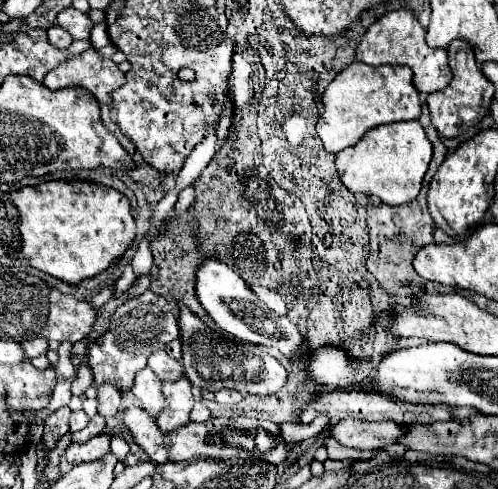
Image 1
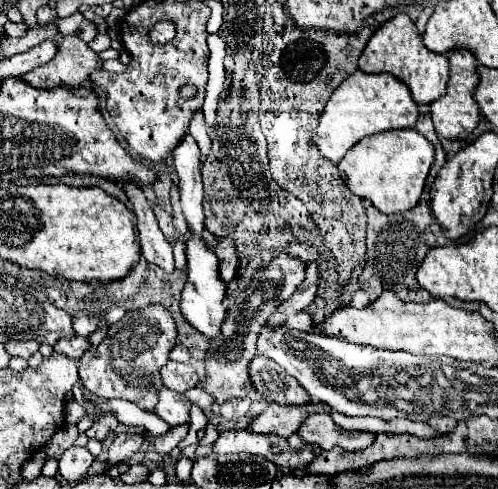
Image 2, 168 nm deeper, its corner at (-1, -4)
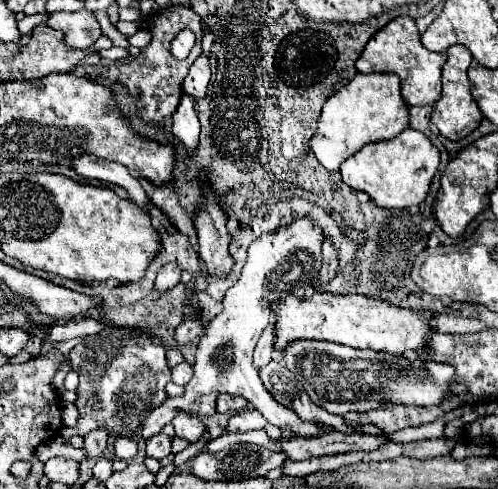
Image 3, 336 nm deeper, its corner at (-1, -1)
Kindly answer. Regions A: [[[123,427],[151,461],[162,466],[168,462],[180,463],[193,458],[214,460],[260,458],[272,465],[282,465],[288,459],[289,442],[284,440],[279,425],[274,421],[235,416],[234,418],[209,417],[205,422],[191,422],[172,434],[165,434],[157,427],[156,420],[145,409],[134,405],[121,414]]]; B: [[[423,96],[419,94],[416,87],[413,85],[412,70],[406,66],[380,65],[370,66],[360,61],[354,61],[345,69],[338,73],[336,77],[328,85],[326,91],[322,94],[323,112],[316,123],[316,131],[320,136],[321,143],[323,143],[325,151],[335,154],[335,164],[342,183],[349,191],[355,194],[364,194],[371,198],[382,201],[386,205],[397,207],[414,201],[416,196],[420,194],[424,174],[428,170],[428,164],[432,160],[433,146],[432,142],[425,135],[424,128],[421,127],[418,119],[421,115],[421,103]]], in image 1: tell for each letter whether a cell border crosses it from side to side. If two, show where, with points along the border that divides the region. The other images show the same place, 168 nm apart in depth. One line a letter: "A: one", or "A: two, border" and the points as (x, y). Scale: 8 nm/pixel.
A: one
B: two, border (417, 120), (398, 120), (378, 124), (370, 128), (354, 144), (341, 149), (335, 154)

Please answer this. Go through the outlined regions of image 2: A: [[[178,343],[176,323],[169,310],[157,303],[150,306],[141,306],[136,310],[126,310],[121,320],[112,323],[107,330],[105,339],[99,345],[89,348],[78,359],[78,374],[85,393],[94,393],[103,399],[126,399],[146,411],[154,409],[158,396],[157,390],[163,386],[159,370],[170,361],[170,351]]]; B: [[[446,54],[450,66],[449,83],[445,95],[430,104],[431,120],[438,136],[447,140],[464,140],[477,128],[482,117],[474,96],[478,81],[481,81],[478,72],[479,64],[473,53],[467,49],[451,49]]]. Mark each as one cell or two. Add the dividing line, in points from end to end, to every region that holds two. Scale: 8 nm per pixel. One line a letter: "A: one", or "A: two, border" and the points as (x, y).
A: one
B: one

